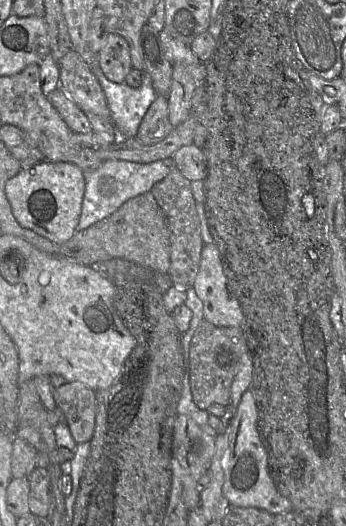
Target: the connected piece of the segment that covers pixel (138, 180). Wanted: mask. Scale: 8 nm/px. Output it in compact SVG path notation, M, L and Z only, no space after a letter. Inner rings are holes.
M123 160L104 161L94 171L83 171L86 188L77 231L83 231L115 213L125 202L150 192L152 187L169 173L166 161L141 164Z

